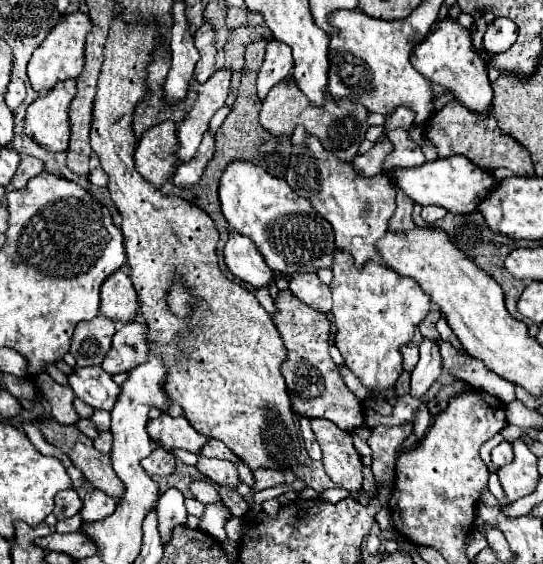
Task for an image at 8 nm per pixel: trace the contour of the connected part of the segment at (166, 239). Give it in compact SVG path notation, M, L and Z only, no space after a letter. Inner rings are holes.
M121 18L113 20L93 106L91 148L109 174L107 188L123 216L121 232L131 264L131 280L141 298L149 340L165 354L169 368L165 388L169 396L185 410L185 418L197 432L225 442L251 470L271 468L285 472L297 466L301 442L281 374L281 364L285 362L281 334L259 300L219 270L219 232L213 220L179 196L163 196L133 166L137 140L133 138L131 118L135 104L145 96L145 66L151 62L149 54L157 38L159 28L155 24L141 28L141 24L125 24ZM175 274L197 298L197 312L189 322L173 316L165 304L165 294ZM185 326L191 326L193 332L179 350L177 334Z

